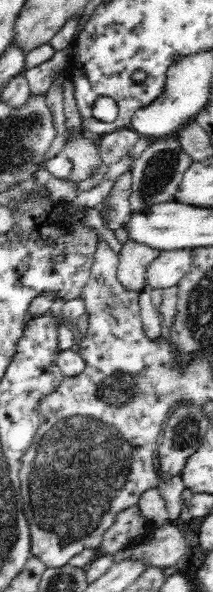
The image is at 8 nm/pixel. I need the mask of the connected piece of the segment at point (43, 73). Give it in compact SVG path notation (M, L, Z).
M73 43L66 49L55 52L52 58L38 66L22 70L22 75L28 80L28 86L30 86L30 96L46 97L48 95L53 86L52 73L58 69L64 70L65 65L69 64L67 59L72 48Z

